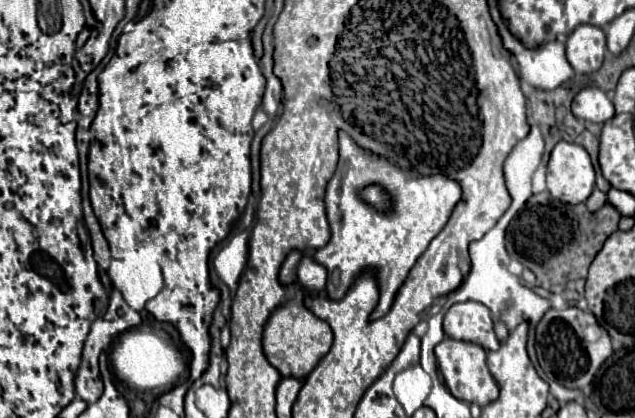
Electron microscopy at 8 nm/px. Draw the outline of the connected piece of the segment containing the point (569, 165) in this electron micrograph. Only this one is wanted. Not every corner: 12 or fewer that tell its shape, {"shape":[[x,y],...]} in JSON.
{"shape":[[558,142],[548,160],[548,192],[586,202],[594,166],[580,144]]}

